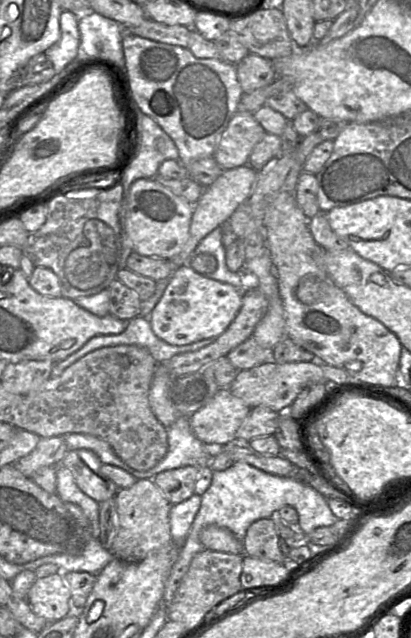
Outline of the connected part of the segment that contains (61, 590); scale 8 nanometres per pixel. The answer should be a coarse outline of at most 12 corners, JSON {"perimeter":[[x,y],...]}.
{"perimeter":[[62,572],[37,578],[26,596],[48,622],[68,615]]}

